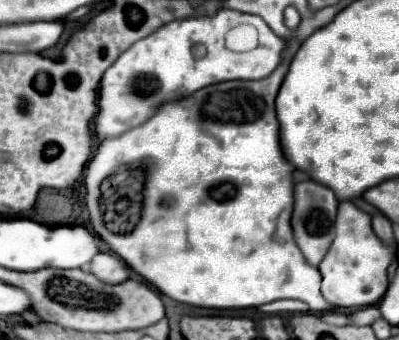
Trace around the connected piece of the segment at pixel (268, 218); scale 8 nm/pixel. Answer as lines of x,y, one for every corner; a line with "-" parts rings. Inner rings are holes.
295,37
285,39
279,67
271,73
271,77
263,79
267,81
267,87
263,85
263,81
251,81
249,85
245,85
245,89
261,93
265,101
263,115
253,123
219,123
203,117
201,97
207,97
209,91
229,89
227,85
213,85
201,89
197,101
193,97
187,97
191,99
189,107
165,103
143,125
129,129
115,139
103,141
85,167
85,205
93,231
109,245
115,255
119,255
129,265
129,269
141,275
157,291
179,303
205,309
247,309
271,303
275,299
299,299
309,303
313,313
335,309
321,295
321,273
317,267
307,265
305,257
299,253
299,247
291,237
289,225
293,167
281,153
279,127
275,119
275,95
297,49
299,41
-
135,161
147,165
147,187
141,219
131,233
115,235
107,229
101,229
101,217
97,217
99,185
107,175
113,173
117,165
127,165

